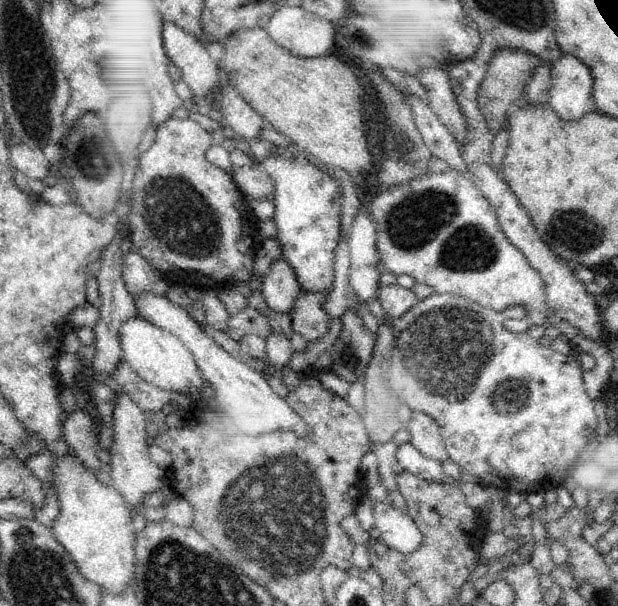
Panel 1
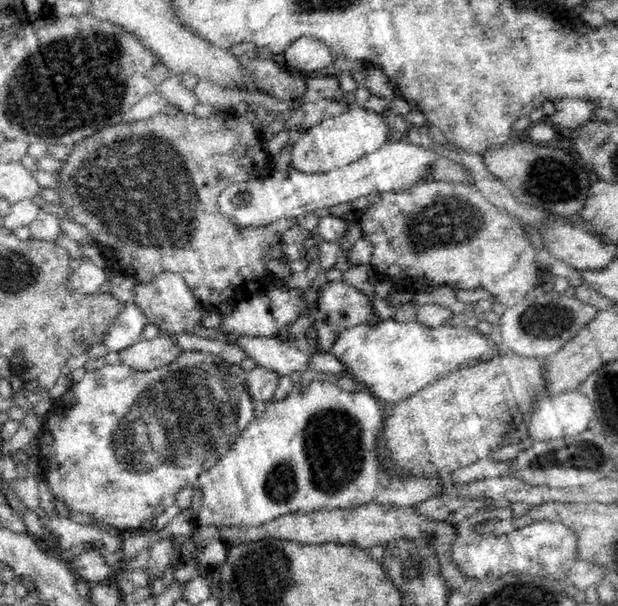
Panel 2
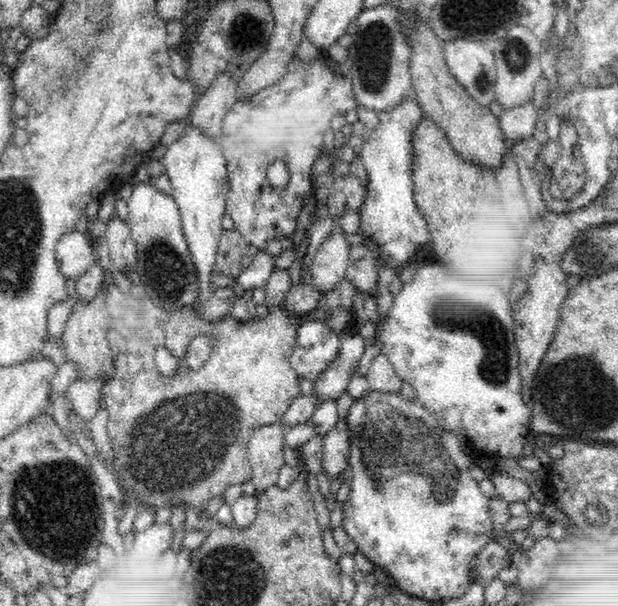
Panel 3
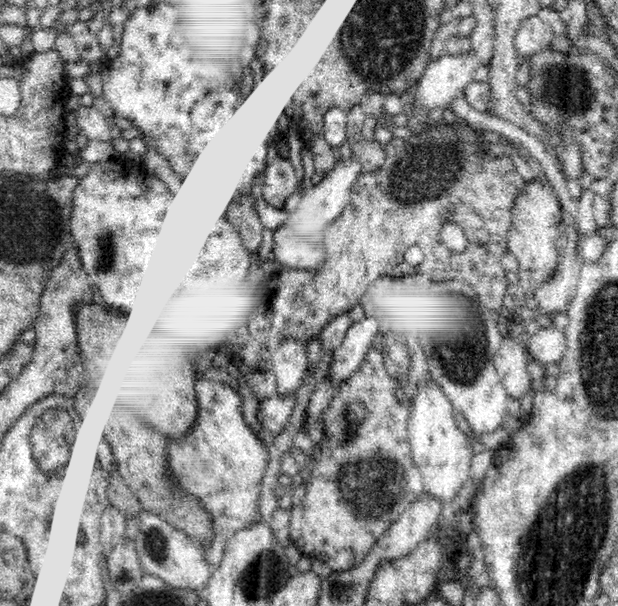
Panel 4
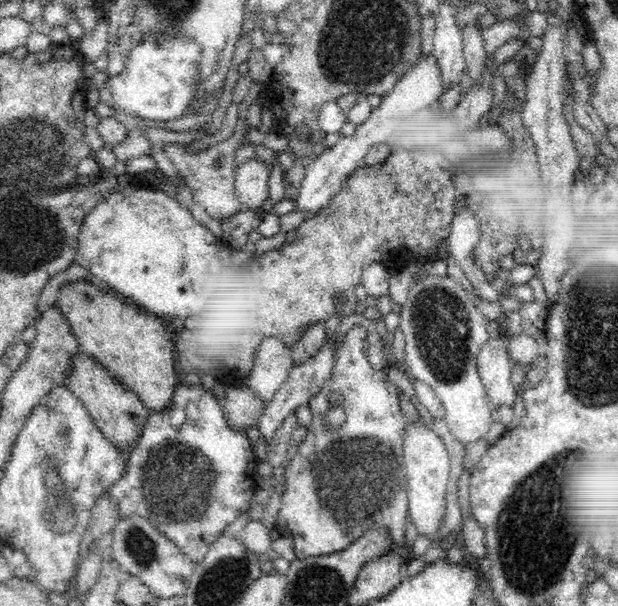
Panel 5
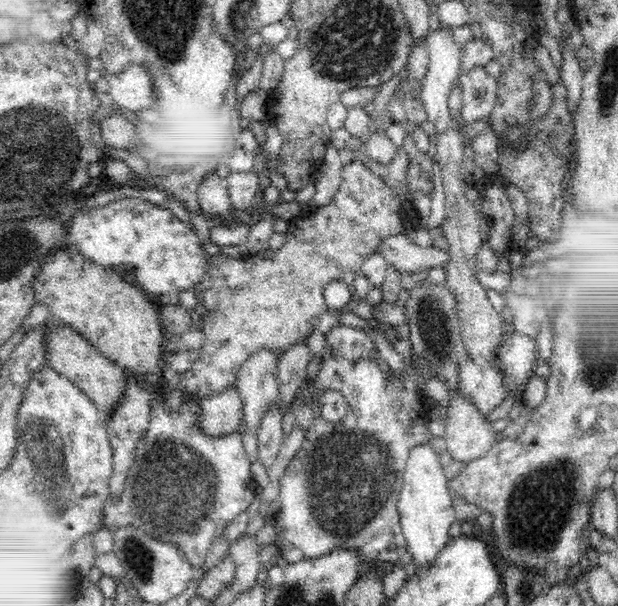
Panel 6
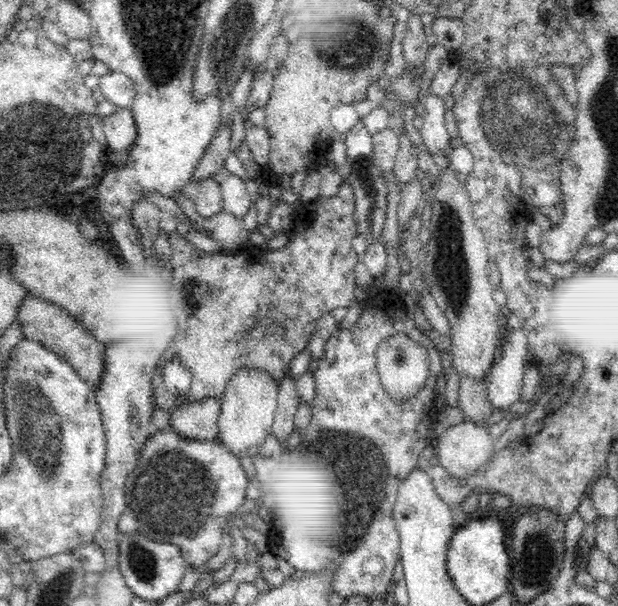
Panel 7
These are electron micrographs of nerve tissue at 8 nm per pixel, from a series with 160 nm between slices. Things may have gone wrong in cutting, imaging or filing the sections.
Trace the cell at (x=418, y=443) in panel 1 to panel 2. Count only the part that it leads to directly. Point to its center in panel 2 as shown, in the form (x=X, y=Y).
(x=142, y=354)

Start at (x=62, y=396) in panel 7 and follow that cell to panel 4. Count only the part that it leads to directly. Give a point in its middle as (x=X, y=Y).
(x=42, y=509)

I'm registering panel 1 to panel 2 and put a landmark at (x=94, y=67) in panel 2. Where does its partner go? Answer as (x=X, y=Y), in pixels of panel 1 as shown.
(x=192, y=600)

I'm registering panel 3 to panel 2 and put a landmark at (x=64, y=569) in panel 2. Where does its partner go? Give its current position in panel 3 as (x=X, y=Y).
(x=525, y=593)

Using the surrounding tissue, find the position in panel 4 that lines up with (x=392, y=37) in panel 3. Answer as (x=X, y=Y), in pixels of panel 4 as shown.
(x=252, y=579)

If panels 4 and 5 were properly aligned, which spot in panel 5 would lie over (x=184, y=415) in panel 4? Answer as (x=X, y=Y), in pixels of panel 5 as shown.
(x=176, y=411)

